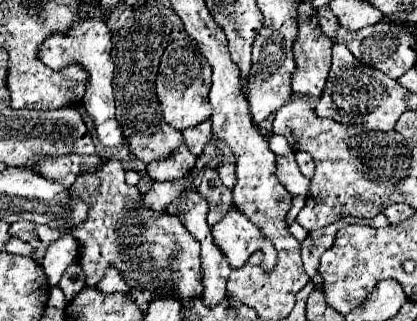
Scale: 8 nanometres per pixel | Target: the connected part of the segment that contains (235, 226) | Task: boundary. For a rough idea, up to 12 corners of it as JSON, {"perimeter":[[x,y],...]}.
{"perimeter":[[235,207],[211,227],[233,269],[263,249],[263,233]]}

